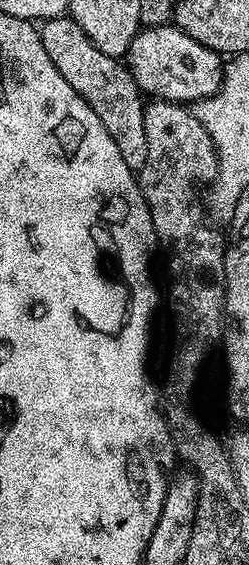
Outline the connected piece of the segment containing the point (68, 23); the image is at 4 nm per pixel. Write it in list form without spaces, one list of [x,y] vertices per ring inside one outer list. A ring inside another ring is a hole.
[[[70,16],[48,19],[40,27],[43,48],[51,56],[51,64],[59,68],[59,76],[79,92],[79,96],[99,116],[107,136],[115,140],[127,168],[140,172],[147,160],[147,132],[143,128],[145,105],[141,90],[135,84],[128,65],[124,61],[99,52],[83,29]]]

